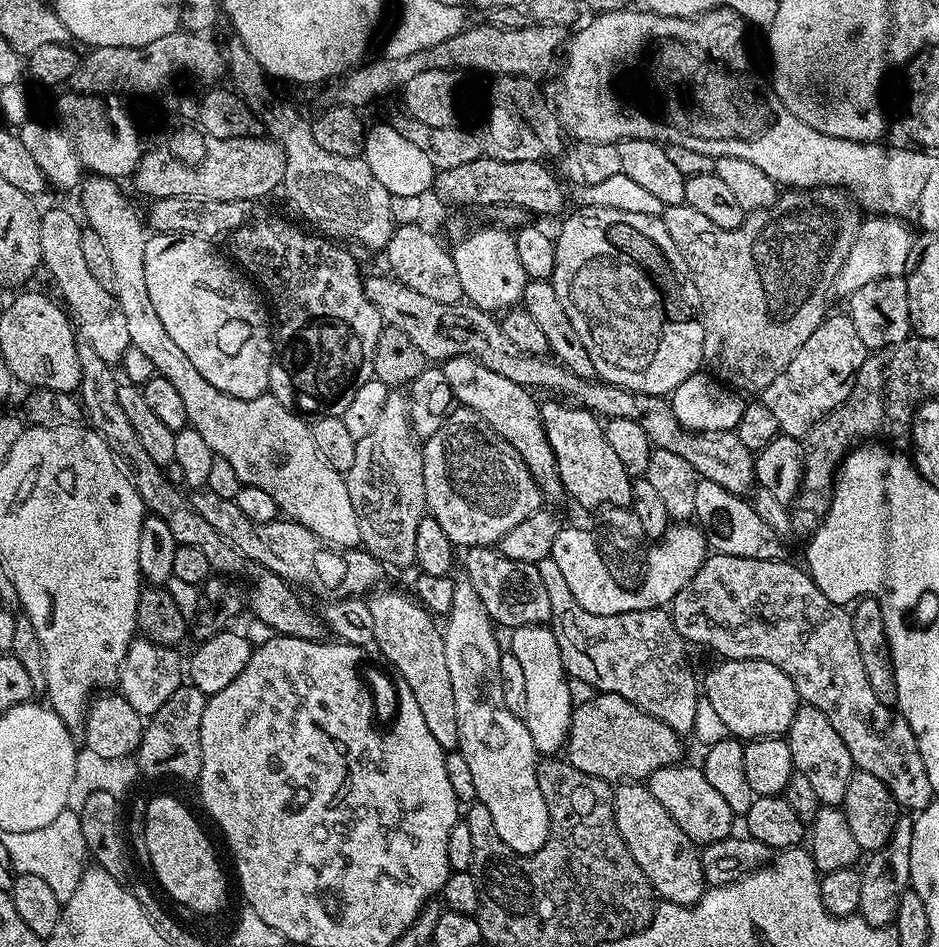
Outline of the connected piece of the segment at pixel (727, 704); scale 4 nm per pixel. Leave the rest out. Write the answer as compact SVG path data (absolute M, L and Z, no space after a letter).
M721 659L719 663L705 680L703 677L702 692L726 722L729 733L744 742L757 737L783 737L802 703L794 682L770 662Z

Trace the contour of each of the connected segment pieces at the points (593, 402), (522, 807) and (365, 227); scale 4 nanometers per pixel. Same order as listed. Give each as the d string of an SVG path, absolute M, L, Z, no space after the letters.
M388 274L367 277L364 280L364 289L370 302L374 302L378 314L382 314L385 325L402 330L402 334L406 334L406 338L410 338L410 342L414 342L414 346L418 346L418 350L422 350L429 361L443 362L450 358L469 356L482 362L486 370L494 370L494 374L502 374L502 378L510 378L510 382L518 382L523 388L550 388L556 392L565 392L566 395L578 399L575 401L589 411L608 420L630 418L630 422L638 422L638 426L646 430L653 449L661 448L678 454L690 462L700 480L714 482L722 486L722 490L741 498L747 497L753 491L756 484L756 457L742 443L742 438L738 438L736 431L695 434L685 431L676 420L671 403L665 397L627 392L616 384L605 384L595 379L584 380L555 359L526 354L518 350L518 346L514 346L514 342L510 342L506 334L502 334L500 321L493 313L484 312L473 304L434 302L417 294L415 290L410 290L410 286Z
M467 578L456 580L454 602L446 613L446 620L444 649L458 713L458 750L470 765L476 799L490 810L498 838L519 856L532 856L548 837L548 811L542 790L538 790L538 753L523 719L506 710L506 701L502 699L502 649L496 641L497 629L486 614L486 606L482 606L482 598L478 598Z
M229 36L228 48L226 44L226 68L230 76L232 72L231 87L242 98L242 102L246 102L253 117L259 123L260 120L264 123L263 131L284 153L282 192L292 199L293 206L310 223L317 224L312 226L321 233L341 241L353 240L364 248L387 249L392 232L398 226L392 219L391 193L374 178L370 166L363 158L342 158L338 154L322 150L322 146L314 142L311 127L296 117L294 109L283 108L276 100L264 100L264 91L270 83L268 73L254 58L254 54L250 54L246 42L242 42L240 36Z

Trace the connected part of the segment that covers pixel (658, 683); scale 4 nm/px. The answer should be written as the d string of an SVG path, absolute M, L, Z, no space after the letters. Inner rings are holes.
M552 559L536 565L550 597L550 627L558 638L564 670L574 680L586 682L597 693L609 692L626 698L643 712L666 722L674 731L691 733L696 726L698 676L688 665L689 645L678 634L664 608L595 616L582 610L574 586L558 571Z

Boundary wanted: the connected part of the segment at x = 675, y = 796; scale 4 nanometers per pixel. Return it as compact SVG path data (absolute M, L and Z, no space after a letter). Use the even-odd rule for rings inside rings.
M687 762L662 766L648 776L646 783L650 794L654 794L658 802L662 802L663 808L670 813L670 818L678 822L682 834L686 834L686 838L690 838L693 844L697 846L713 844L733 835L734 813L730 806L726 806L722 794L718 794L718 790L714 790L714 786L706 782L703 767L696 765L695 768Z

